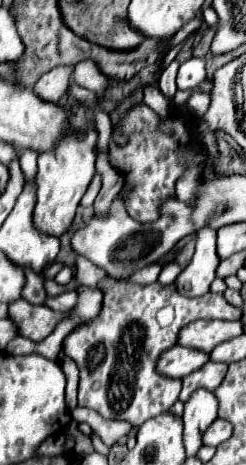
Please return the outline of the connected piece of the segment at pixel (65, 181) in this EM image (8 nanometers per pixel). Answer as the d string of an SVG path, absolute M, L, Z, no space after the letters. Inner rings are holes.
M88 131L86 137L68 135L54 149L38 155L36 174L36 209L34 209L34 227L38 233L52 237L62 237L76 215L76 207L84 197L92 177L96 175L96 131Z

